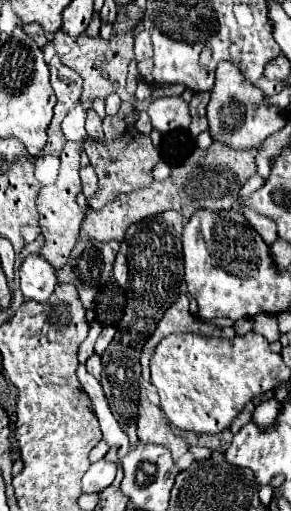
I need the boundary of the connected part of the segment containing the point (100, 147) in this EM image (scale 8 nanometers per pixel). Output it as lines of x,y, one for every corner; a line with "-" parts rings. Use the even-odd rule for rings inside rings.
122,102
120,112
116,116
106,116
104,118
104,142
96,142
92,138
88,138
84,142
86,154
88,154
96,174
100,178
100,188
98,188
96,196
88,198
88,204
96,210
106,206
108,202
112,202
122,192
132,192
136,188
148,186
152,182
152,168
160,160
158,150
154,148
150,138
136,132
136,128
134,128
134,122
138,118
136,108
134,106
124,106
124,104
132,104
132,102
-
114,178
116,178
116,186
114,186

